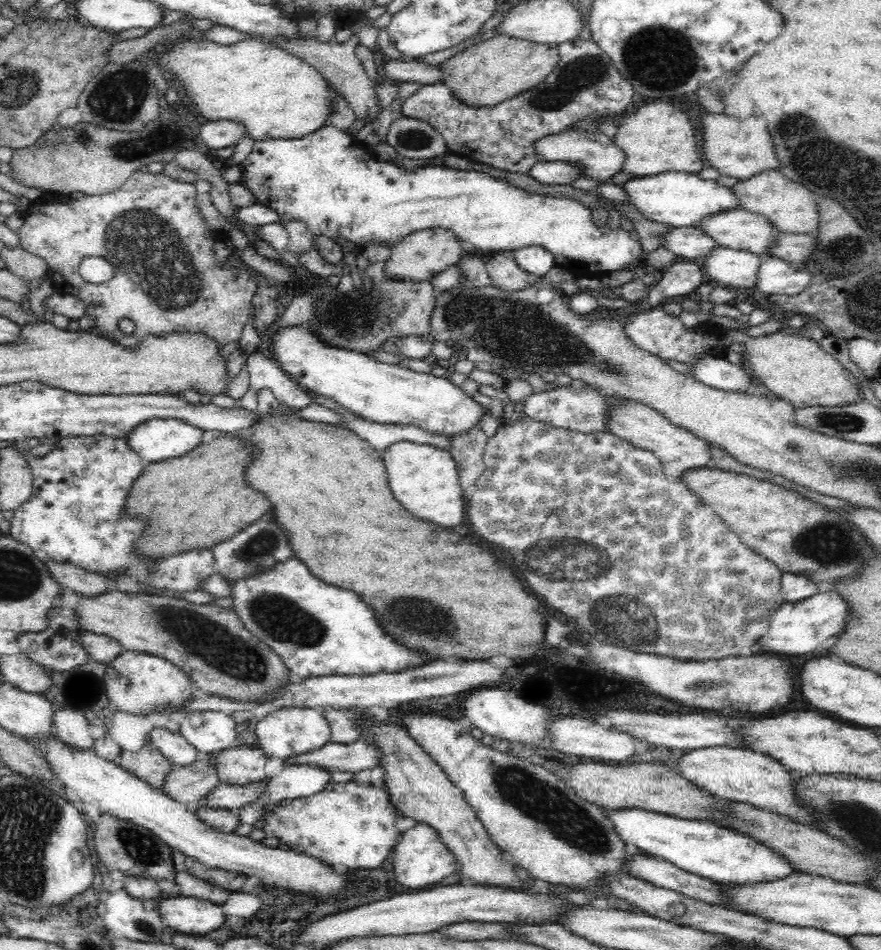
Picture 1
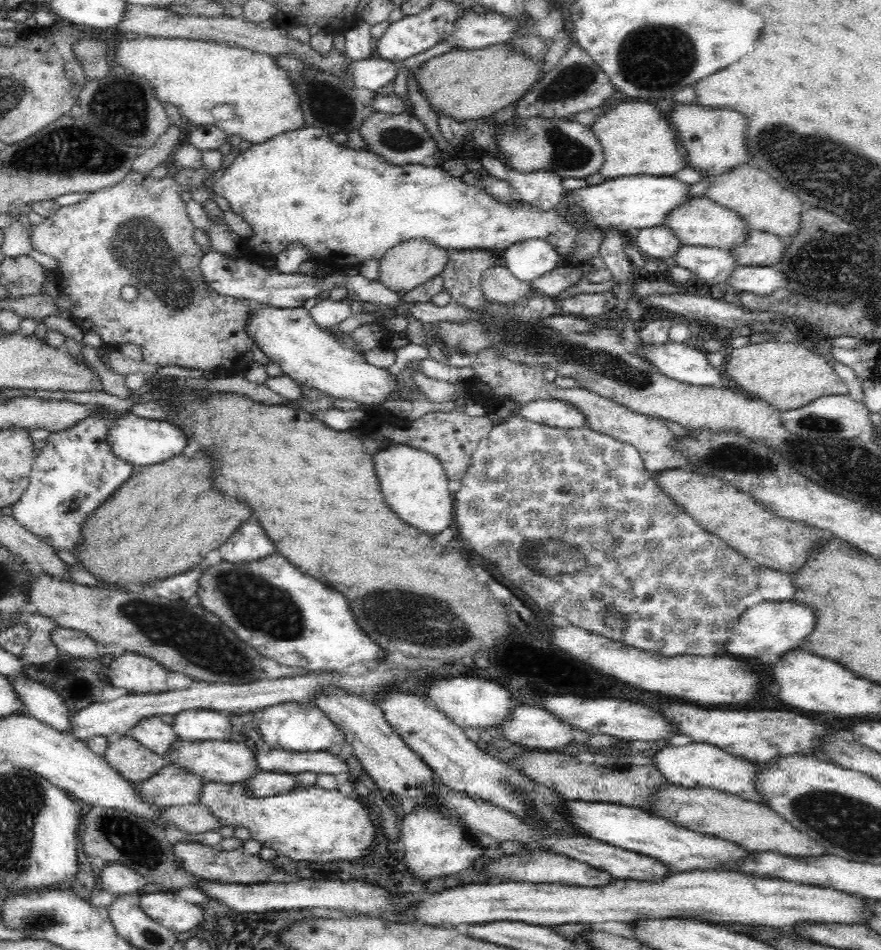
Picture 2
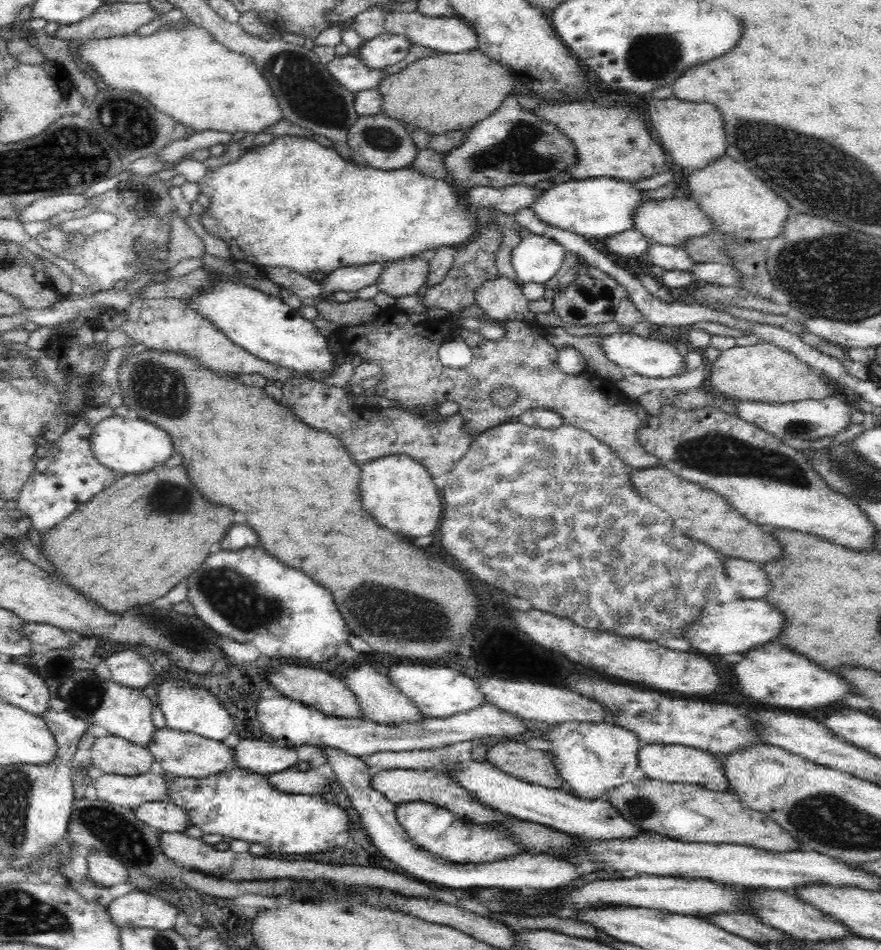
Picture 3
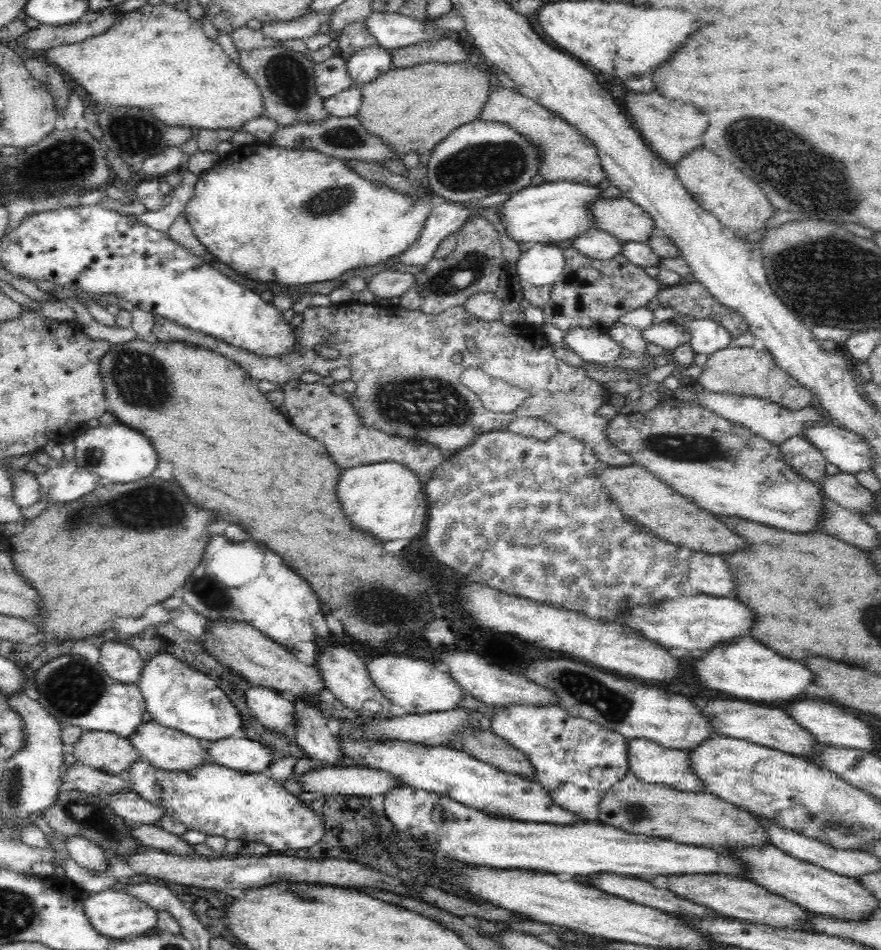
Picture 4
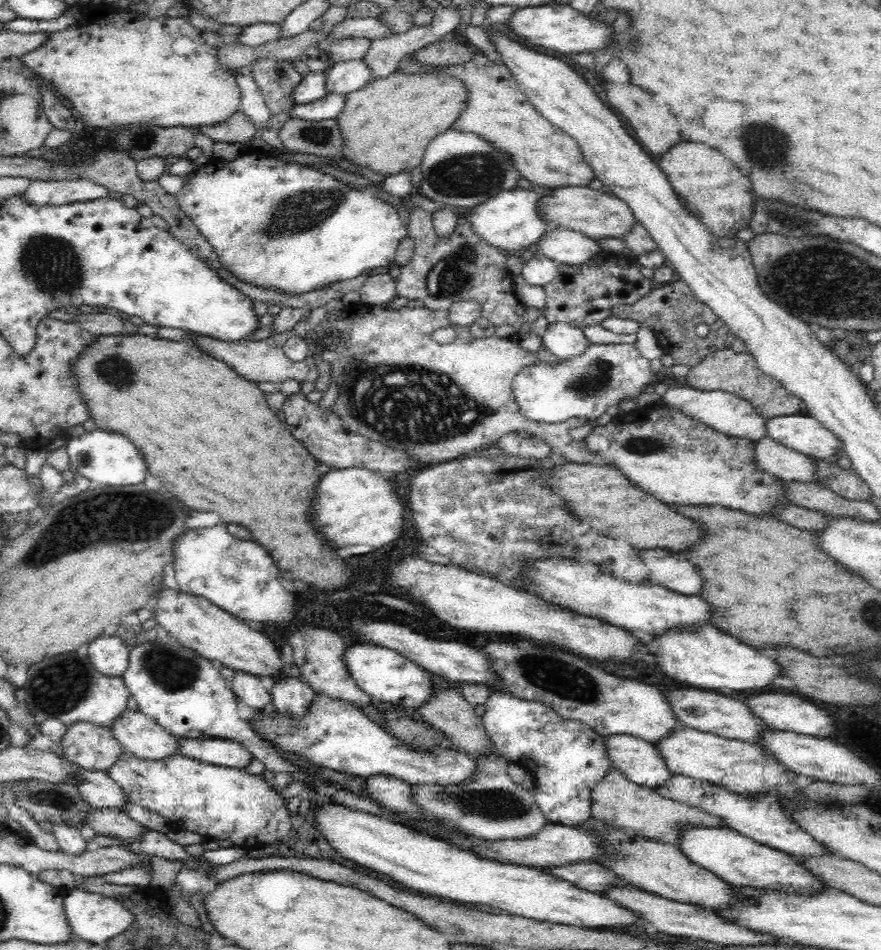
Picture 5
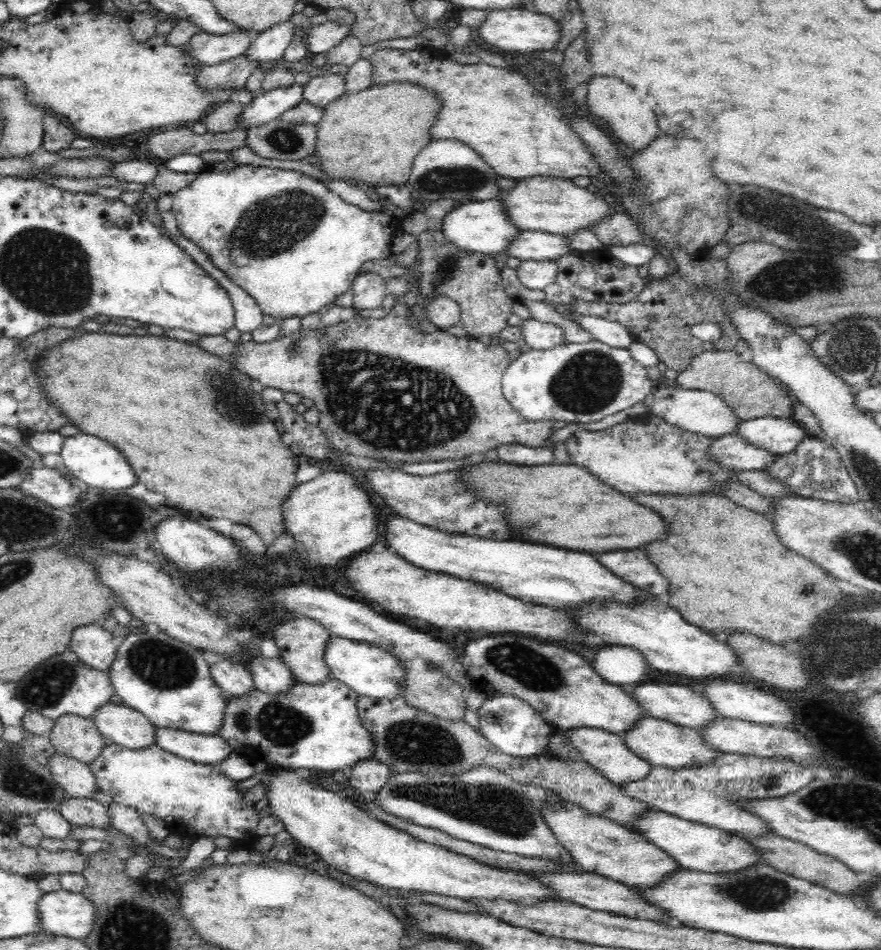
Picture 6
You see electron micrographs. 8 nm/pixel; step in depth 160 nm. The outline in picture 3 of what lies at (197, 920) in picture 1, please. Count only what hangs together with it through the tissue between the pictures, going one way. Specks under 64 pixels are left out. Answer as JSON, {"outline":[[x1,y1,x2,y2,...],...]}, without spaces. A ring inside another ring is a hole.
{"outline":[[138,889,113,898,104,908,120,930,128,926,157,931,172,929,180,912,173,904]]}

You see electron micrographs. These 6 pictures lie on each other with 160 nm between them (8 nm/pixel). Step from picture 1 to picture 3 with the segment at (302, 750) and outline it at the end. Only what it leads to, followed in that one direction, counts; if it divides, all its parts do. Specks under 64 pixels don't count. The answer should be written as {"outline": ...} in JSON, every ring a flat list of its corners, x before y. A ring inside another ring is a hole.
{"outline":[[273,694,268,698,259,698,252,716,260,721,262,730,274,743,293,746,330,746,354,757,371,755,377,752,412,752,412,750,430,750,441,748,456,742,466,742,474,738,491,736,494,740,524,734,528,728,521,718,507,714,486,702,474,711,460,713,448,719,424,718,414,724,384,725,364,719,338,719,330,717,317,708,306,706,282,694]]}

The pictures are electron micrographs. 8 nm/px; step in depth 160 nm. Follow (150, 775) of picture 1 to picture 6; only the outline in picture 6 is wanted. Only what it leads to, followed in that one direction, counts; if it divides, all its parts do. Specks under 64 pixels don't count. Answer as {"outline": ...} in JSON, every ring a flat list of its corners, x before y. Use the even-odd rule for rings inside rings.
{"outline":[[63,715,54,725,48,738,55,752,84,764,92,763,106,744,92,719]]}

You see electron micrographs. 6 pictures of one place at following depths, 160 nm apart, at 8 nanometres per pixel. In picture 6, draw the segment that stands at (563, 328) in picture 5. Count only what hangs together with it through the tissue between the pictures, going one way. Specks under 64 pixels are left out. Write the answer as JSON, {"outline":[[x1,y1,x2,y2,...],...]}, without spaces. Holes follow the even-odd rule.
{"outline":[[532,317,524,320,518,325,521,340,525,346,536,350,548,350,564,342,562,337,562,328,558,325,542,322]]}

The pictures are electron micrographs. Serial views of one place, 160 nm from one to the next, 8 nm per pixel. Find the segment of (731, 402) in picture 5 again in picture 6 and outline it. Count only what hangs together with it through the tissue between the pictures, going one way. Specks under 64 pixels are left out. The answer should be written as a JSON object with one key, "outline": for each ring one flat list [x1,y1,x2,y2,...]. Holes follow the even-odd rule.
{"outline":[[678,387,657,388,653,393,654,401,649,412,654,416,662,417,666,423,674,425,688,432,700,433,702,436,714,437,730,435,738,422,738,416,734,415,729,404,721,397,710,391,702,389,680,389]]}

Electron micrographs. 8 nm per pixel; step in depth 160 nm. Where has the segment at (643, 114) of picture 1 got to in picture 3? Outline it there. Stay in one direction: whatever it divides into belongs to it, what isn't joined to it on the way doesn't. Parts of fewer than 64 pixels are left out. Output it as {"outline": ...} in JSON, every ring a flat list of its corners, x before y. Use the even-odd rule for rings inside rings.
{"outline":[[538,101,535,109,527,110,539,120,557,126,566,133,578,152,577,162,565,169,574,180,613,178,617,181,636,181,650,178,664,168,668,156,652,138,646,118,632,108,603,108,594,104,566,104]]}

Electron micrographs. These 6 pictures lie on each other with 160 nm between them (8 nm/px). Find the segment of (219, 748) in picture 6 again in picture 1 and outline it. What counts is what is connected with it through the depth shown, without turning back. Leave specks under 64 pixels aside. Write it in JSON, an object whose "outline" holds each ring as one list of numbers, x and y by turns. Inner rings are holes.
{"outline":[[364,739,342,745,328,741,322,748,282,759,286,765,316,765,328,772,360,772,378,766,378,749]]}

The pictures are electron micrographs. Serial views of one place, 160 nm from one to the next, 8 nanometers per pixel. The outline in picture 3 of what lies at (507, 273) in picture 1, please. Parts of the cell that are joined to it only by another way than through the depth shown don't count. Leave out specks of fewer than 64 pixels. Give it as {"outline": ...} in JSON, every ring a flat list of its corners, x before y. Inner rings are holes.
{"outline":[[508,278,483,282,474,294,474,302,489,318,496,321,532,321,534,313,528,309,523,289]]}

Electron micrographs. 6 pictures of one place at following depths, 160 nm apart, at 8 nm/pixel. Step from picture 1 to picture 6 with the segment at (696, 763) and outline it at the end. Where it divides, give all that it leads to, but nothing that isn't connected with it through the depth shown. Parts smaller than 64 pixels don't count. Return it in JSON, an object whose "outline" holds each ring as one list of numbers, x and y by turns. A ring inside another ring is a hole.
{"outline":[[588,727,568,728,568,730,558,729,558,732,561,732,562,739,566,740,570,748,574,748,574,751,578,752,582,762,589,764,602,777,606,777,614,784,636,782,636,780,646,778,646,774,650,772,651,765,642,757,630,751,621,735]]}

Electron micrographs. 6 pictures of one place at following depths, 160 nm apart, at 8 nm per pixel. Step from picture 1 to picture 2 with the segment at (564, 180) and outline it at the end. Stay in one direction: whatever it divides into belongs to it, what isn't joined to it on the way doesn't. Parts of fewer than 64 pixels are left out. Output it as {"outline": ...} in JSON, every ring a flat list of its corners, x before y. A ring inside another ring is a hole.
{"outline":[[482,156,478,160,492,177,509,182,520,202,534,205,542,211,551,211,555,204,561,202,562,179,554,172,521,174,499,164,498,160,490,159,490,156]]}

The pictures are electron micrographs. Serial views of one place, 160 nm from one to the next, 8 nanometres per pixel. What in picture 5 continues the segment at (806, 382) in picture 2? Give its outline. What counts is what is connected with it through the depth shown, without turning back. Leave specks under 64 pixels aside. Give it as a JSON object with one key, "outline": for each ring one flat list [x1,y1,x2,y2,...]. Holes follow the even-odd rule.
{"outline":[[732,349,716,350,716,352,710,352,704,356,696,366,688,371,685,376,687,386,705,391,722,389,724,392,734,393,734,395,750,401,754,409,766,419,796,415,800,412,801,400,790,394,778,380,762,373,750,353,736,353]]}

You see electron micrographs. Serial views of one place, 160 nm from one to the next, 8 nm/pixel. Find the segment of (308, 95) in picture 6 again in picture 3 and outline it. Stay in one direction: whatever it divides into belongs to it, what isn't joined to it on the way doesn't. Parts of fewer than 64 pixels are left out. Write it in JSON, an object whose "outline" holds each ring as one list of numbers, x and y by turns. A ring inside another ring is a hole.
{"outline":[[382,33,364,42,355,55,368,69,384,71,388,66,400,62,411,45,406,36]]}

